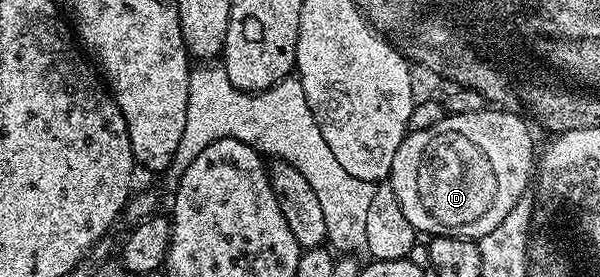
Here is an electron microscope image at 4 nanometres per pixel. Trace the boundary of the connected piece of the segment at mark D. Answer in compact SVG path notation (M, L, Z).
M500 108L462 114L446 113L445 118L439 120L439 124L431 124L431 128L408 131L392 161L387 182L393 187L399 208L403 208L403 216L411 220L414 230L425 236L478 240L506 219L507 212L530 189L535 174L535 150L533 154L530 123L525 123L519 115Z

